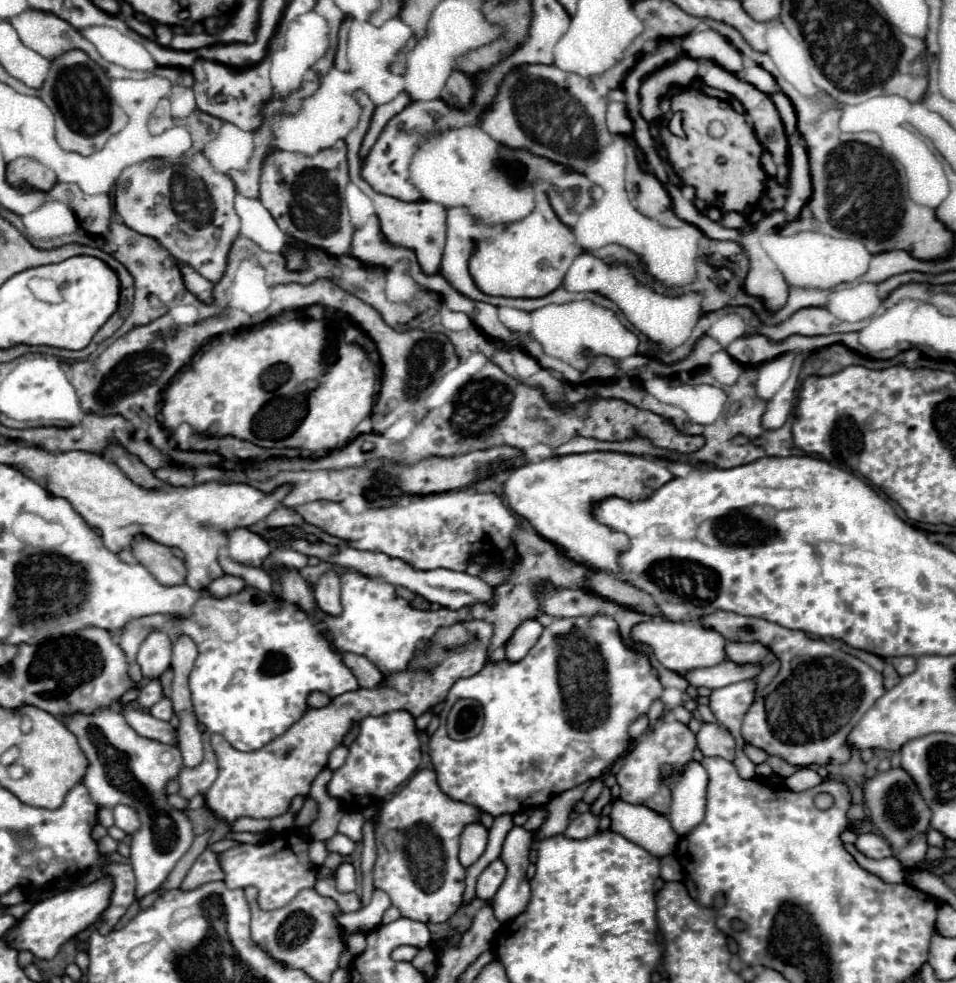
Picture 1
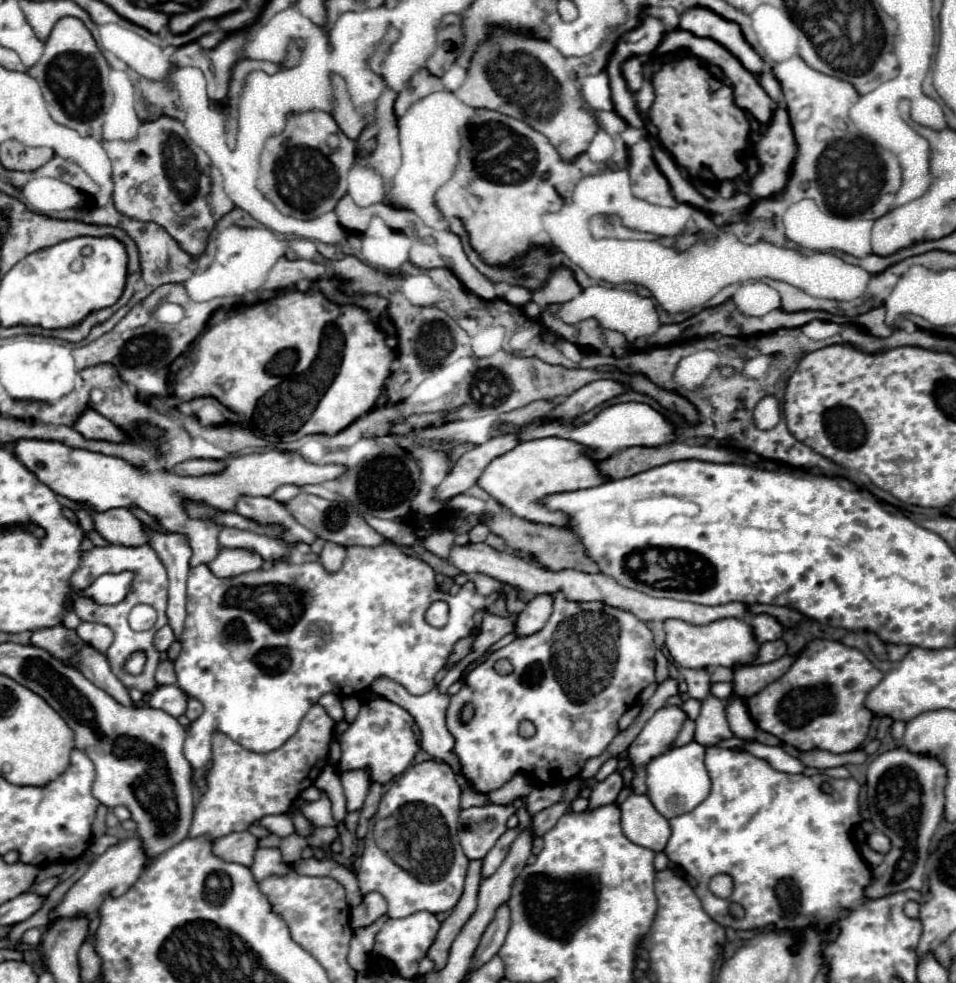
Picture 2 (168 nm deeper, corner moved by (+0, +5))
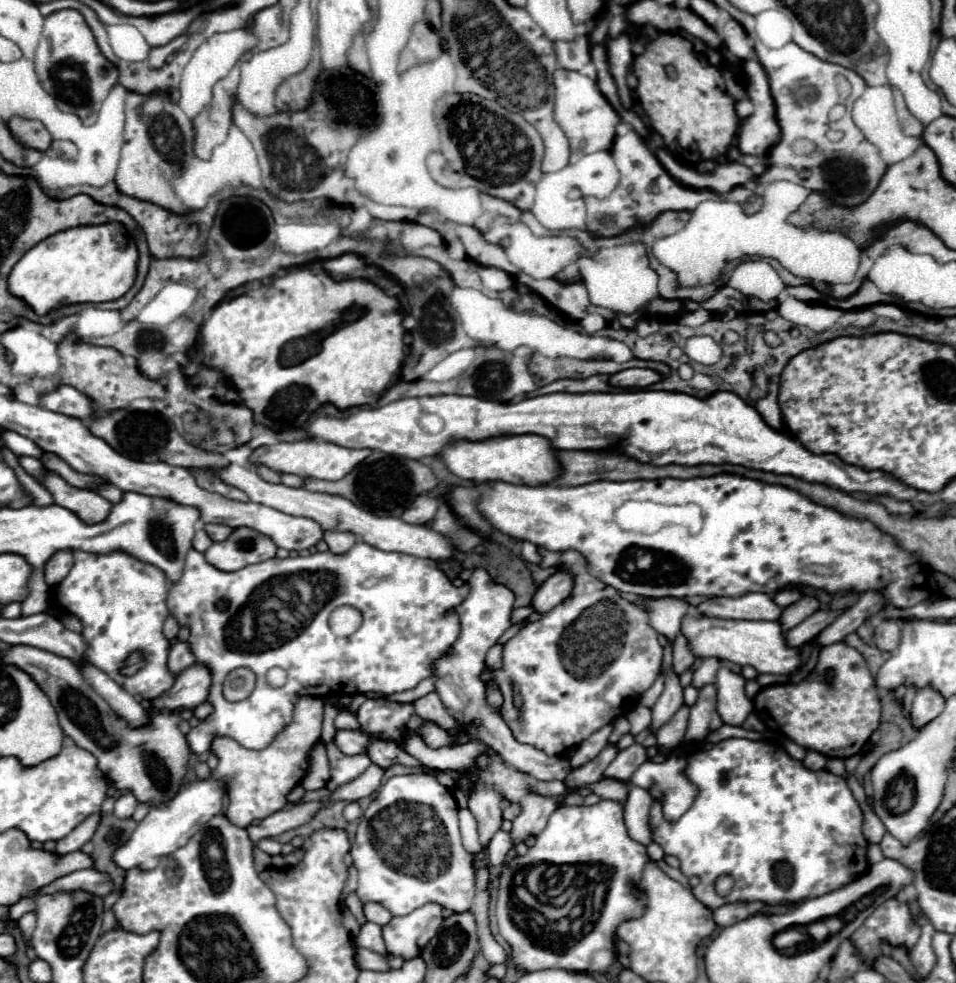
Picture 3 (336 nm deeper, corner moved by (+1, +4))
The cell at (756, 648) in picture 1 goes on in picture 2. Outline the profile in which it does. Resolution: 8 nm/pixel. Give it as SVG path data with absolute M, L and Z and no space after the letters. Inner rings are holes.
M760 614L760 616L746 616L744 620L748 620L752 634L756 638L756 642L768 642L768 640L776 640L782 636L782 626L770 618L768 614Z

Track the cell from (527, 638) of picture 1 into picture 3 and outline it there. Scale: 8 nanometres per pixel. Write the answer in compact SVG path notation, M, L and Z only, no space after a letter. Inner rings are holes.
M559 569L555 575L551 575L535 593L533 597L533 607L539 613L547 613L553 607L557 607L557 603L561 603L563 599L569 597L573 589L573 575L567 569Z

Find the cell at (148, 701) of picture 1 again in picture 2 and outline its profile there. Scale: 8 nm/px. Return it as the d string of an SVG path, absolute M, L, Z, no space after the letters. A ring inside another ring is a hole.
M170 660L160 662L158 670L156 670L156 684L158 686L168 686L168 684L176 684L176 676L174 676L174 664Z

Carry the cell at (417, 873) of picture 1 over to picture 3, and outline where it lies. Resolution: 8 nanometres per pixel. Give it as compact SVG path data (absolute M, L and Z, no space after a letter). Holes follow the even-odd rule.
M425 773L391 777L359 819L357 837L351 845L353 865L359 873L359 885L355 889L359 901L363 905L369 901L381 903L391 915L409 915L425 903L439 903L455 913L469 911L475 891L475 855L467 853L461 845L457 811L453 793L437 783L435 777Z

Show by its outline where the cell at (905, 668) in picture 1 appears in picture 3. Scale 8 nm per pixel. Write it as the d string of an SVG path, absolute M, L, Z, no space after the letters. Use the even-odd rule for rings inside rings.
M885 619L885 621L877 623L875 635L873 635L873 641L877 643L877 647L881 647L883 651L893 651L893 647L897 647L899 639L901 639L901 627L897 621Z

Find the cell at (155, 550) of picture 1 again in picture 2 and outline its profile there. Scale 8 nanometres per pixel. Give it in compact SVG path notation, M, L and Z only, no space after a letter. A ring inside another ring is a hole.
M114 508L114 510L108 510L108 512L94 512L90 510L92 516L94 516L94 524L96 524L96 532L100 532L108 542L112 544L122 544L122 546L132 546L132 548L138 548L138 546L146 546L148 544L148 534L144 530L144 524L126 508Z

